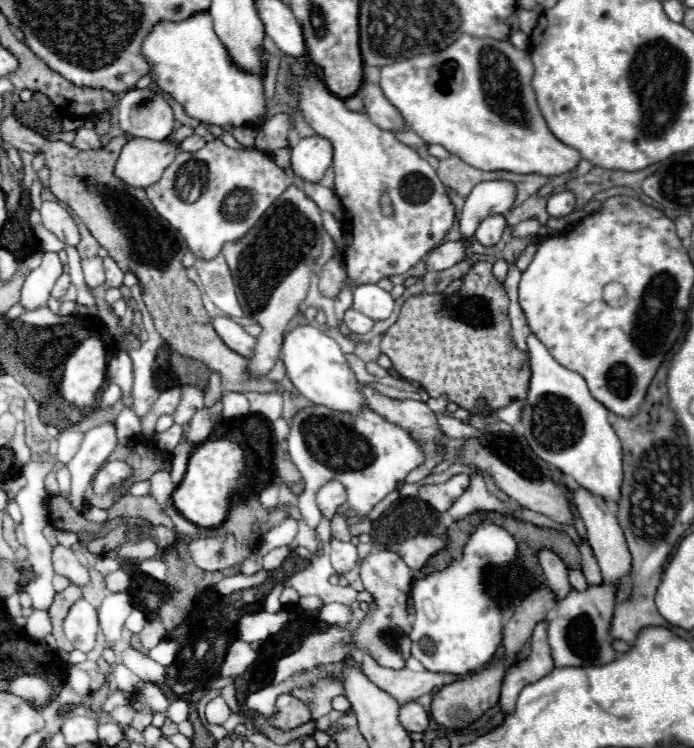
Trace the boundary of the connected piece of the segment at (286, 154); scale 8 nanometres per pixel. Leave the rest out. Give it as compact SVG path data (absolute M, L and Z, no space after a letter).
M280 148L280 150L274 150L272 152L272 160L276 162L278 168L282 170L290 170L290 148Z

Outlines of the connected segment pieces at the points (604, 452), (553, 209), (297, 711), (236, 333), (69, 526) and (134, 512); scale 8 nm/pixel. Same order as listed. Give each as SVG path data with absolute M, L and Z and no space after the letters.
M532 334L528 336L528 354L532 380L526 404L530 412L522 412L522 426L530 448L544 462L578 482L584 490L618 506L622 486L622 448L608 422L608 410L592 398L584 378L558 364L546 346Z
M558 192L548 198L546 210L552 218L564 218L576 210L576 198L572 192Z
M280 694L276 700L276 708L278 708L278 712L270 720L270 724L276 728L290 730L290 728L296 728L310 720L308 706L302 704L300 700L296 700L292 694Z
M214 318L212 324L228 348L232 348L234 352L246 358L254 356L256 338L250 336L240 324L236 324L232 318Z
M52 496L48 500L48 508L50 508L52 526L58 530L68 530L78 534L86 526L86 520L82 518L82 514L76 512L62 496Z
M122 496L110 510L110 520L114 518L142 518L150 522L152 526L166 526L172 528L172 520L164 514L164 510L158 506L158 502L152 496Z

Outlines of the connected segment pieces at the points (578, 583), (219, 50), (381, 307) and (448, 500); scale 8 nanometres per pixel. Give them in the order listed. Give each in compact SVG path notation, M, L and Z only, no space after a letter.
M570 570L570 572L568 572L568 578L570 578L570 584L572 584L572 588L574 588L574 590L584 592L584 590L588 588L588 584L586 584L586 580L584 580L582 570Z
M196 12L180 22L160 20L142 44L142 56L150 64L150 76L156 86L170 94L184 112L204 124L220 126L224 132L232 132L242 126L260 126L266 120L268 98L264 96L266 70L242 70L238 68L226 46L220 42L212 28L208 12Z
M362 284L354 290L352 308L372 320L386 320L394 310L394 300L390 292L378 288L376 284Z
M458 474L454 478L450 478L444 484L436 484L436 486L422 486L420 488L420 498L426 500L432 508L436 508L438 512L446 512L448 506L466 492L466 488L470 486L470 478L466 474Z

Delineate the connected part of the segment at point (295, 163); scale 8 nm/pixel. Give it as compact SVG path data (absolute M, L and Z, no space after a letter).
M300 138L292 146L292 174L304 182L320 182L332 164L332 146L324 138Z

